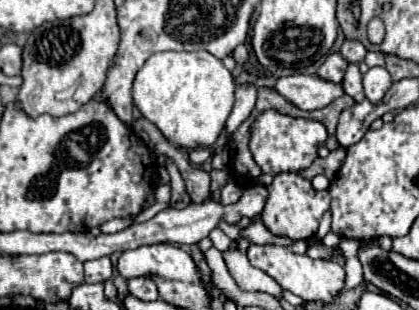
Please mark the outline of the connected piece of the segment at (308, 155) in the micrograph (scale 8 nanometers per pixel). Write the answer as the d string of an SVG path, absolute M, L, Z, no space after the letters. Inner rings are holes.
M267 109L259 113L251 125L249 151L263 173L279 175L279 171L285 173L285 171L299 171L309 167L315 161L319 147L325 145L327 137L329 137L327 129L321 121L289 117L275 109Z

